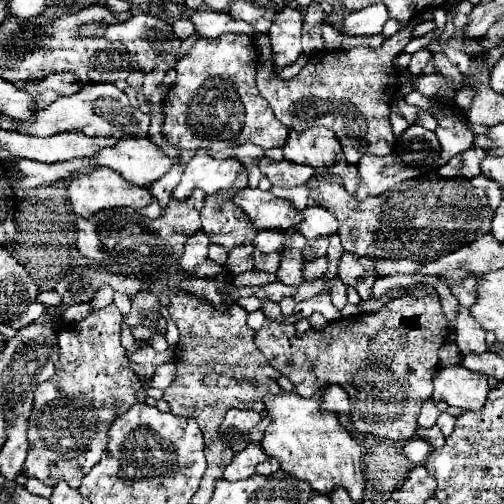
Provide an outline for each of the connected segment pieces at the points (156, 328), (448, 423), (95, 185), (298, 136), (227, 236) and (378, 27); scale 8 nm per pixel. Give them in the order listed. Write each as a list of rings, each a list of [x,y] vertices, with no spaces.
[[[141,291],[131,297],[131,311],[123,315],[123,323],[131,327],[137,341],[151,341],[157,333],[165,335],[165,319],[159,307],[159,299],[151,291]]]
[[[441,413],[441,415],[439,415],[439,419],[437,419],[437,425],[441,427],[443,435],[445,435],[445,437],[449,437],[449,435],[453,433],[453,427],[455,427],[455,417],[453,417],[453,415],[449,415],[449,413]]]
[[[97,169],[91,175],[79,175],[75,179],[69,181],[69,199],[71,205],[75,209],[77,217],[89,219],[99,211],[105,209],[115,209],[115,207],[133,207],[133,209],[141,209],[147,207],[151,203],[151,193],[145,187],[135,187],[129,181],[125,181],[117,171],[113,169]]]
[[[313,127],[303,133],[291,131],[283,147],[287,161],[311,165],[315,169],[331,167],[339,151],[341,143],[333,135],[333,131],[327,131],[325,127]]]
[[[247,169],[241,171],[241,179],[237,179],[233,189],[207,195],[205,207],[201,209],[203,231],[209,235],[211,243],[223,245],[229,251],[233,247],[239,247],[247,239],[253,241],[253,237],[257,235],[253,223],[249,223],[249,215],[245,215],[245,211],[241,211],[233,203],[233,195],[237,195],[237,191],[245,187],[247,187]]]
[[[383,3],[365,7],[361,11],[355,11],[345,17],[343,23],[343,33],[345,35],[363,35],[363,37],[373,37],[383,31],[383,25],[389,19],[389,11]]]

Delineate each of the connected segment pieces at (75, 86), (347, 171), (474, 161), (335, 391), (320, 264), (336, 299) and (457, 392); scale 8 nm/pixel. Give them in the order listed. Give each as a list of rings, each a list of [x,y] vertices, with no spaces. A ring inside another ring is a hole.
[[[53,73],[43,81],[35,81],[35,83],[23,83],[21,87],[25,91],[29,91],[31,97],[35,97],[39,101],[39,105],[49,105],[53,99],[63,97],[63,95],[71,95],[77,93],[85,83],[79,81],[75,75],[69,73]]]
[[[337,163],[329,169],[329,173],[335,173],[335,175],[341,175],[343,177],[343,187],[353,193],[357,189],[357,183],[359,183],[359,175],[357,175],[357,167],[355,165],[349,165],[349,163]]]
[[[471,147],[469,151],[463,151],[463,153],[457,153],[455,157],[449,159],[449,163],[445,163],[443,167],[437,169],[437,175],[439,177],[445,177],[445,179],[453,179],[453,177],[465,177],[465,179],[473,179],[481,173],[479,165],[481,165],[481,159],[485,157],[487,153],[479,147]]]
[[[339,385],[327,387],[327,391],[321,395],[321,409],[335,411],[335,413],[347,413],[350,410],[347,392]]]
[[[319,257],[319,259],[313,259],[313,261],[305,261],[305,281],[311,281],[311,279],[321,279],[327,271],[327,259],[325,257]]]
[[[337,279],[337,283],[333,285],[333,305],[341,311],[347,305],[347,287]]]
[[[449,365],[437,369],[433,377],[433,401],[445,401],[451,407],[481,409],[487,399],[487,377],[465,369],[463,365]]]

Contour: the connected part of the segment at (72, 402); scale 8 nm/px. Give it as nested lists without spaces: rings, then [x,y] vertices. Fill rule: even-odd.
[[[111,303],[95,309],[87,319],[59,331],[56,373],[35,391],[29,417],[29,455],[23,465],[27,477],[55,487],[59,479],[77,489],[81,479],[99,463],[113,421],[137,402],[132,385],[139,381],[119,341],[121,313]]]

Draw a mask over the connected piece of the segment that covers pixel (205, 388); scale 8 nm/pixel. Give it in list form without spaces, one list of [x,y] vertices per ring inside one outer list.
[[[179,291],[171,295],[169,315],[181,337],[175,345],[177,377],[165,389],[165,401],[169,403],[173,415],[193,417],[203,431],[207,455],[207,483],[203,483],[203,487],[207,487],[209,481],[223,477],[225,467],[235,455],[235,451],[231,451],[219,437],[219,425],[223,423],[225,413],[229,409],[265,413],[263,397],[267,393],[281,393],[281,387],[277,385],[281,373],[267,363],[261,351],[257,351],[253,343],[253,329],[243,319],[243,307],[231,305],[225,313],[219,313],[211,303]]]

